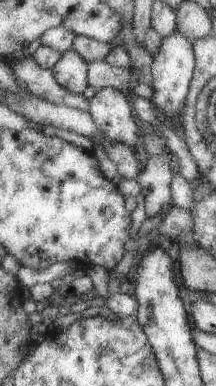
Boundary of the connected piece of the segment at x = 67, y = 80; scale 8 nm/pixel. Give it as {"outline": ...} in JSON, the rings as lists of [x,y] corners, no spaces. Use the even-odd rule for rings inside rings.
{"outline":[[[76,49],[65,52],[53,69],[60,84],[76,94],[84,94],[91,85],[89,61]]]}

